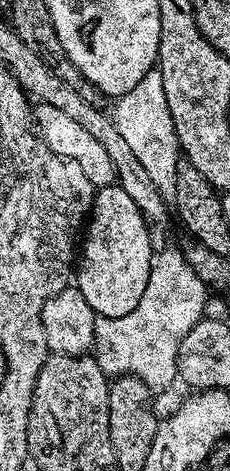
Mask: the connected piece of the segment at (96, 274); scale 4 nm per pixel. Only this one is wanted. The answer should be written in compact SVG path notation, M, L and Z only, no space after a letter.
M102 185L94 192L93 207L83 233L85 246L79 249L81 270L78 273L76 270L75 287L97 317L122 317L127 311L135 311L139 299L143 299L155 256L149 229L150 222L121 185Z

